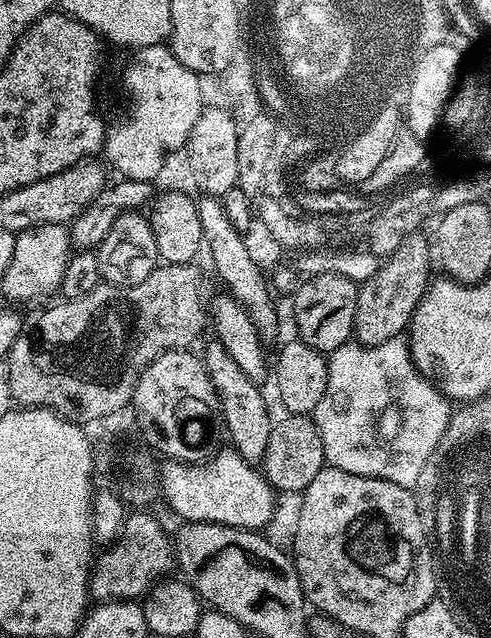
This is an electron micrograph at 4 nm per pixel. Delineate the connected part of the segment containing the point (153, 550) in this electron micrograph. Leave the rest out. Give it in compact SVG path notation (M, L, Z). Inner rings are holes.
M134 510L127 515L126 523L122 525L122 532L113 544L105 549L106 553L95 559L90 574L90 594L95 601L105 602L108 600L133 600L145 597L146 593L160 580L165 580L175 571L176 561L174 558L174 541L171 533L162 529L162 524L154 516L149 516L149 511Z

